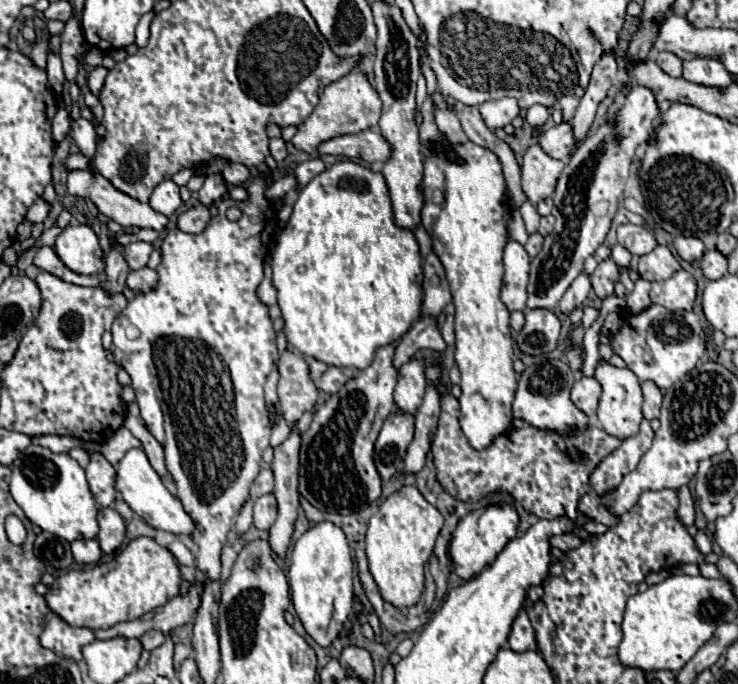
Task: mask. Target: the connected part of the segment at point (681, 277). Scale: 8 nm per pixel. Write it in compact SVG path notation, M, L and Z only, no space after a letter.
M679 270L673 278L653 282L653 288L651 288L651 302L661 304L671 312L693 310L695 298L697 298L697 282L685 270Z

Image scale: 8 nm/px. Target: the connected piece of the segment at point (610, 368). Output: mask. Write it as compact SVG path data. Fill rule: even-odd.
M599 360L595 378L599 380L599 384L603 388L603 394L599 400L599 410L597 410L597 418L603 426L603 430L621 440L635 436L639 432L639 424L643 420L643 412L641 412L643 396L641 396L641 384L639 384L637 376L633 376L633 372L629 368L617 368L617 366L609 364L607 360Z

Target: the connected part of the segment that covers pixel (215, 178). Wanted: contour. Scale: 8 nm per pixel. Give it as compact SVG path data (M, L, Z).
M209 174L209 176L205 178L203 188L199 190L199 200L201 200L201 204L211 206L211 204L217 202L225 192L227 192L227 184L225 184L223 176L221 176L221 174Z

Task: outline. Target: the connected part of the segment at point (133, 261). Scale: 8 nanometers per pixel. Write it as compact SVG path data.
M131 242L131 244L123 246L125 260L127 260L129 268L131 270L139 270L139 268L147 266L147 260L149 260L151 250L153 250L153 246L147 244L147 242Z

